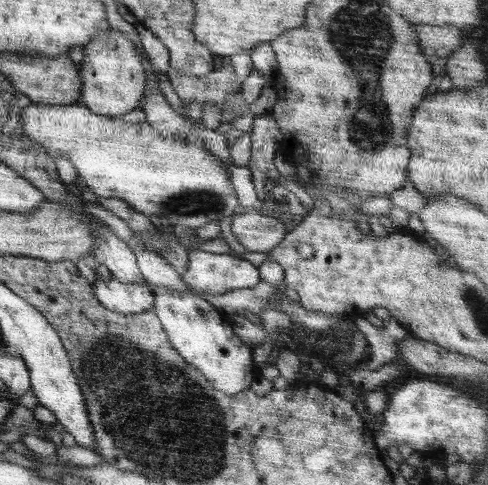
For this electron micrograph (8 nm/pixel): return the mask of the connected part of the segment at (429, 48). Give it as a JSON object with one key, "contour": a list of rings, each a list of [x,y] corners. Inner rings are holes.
{"contour":[[[417,24],[415,32],[418,35],[418,43],[425,53],[426,59],[437,73],[447,58],[461,46],[463,31],[451,24],[433,26],[429,24]]]}

